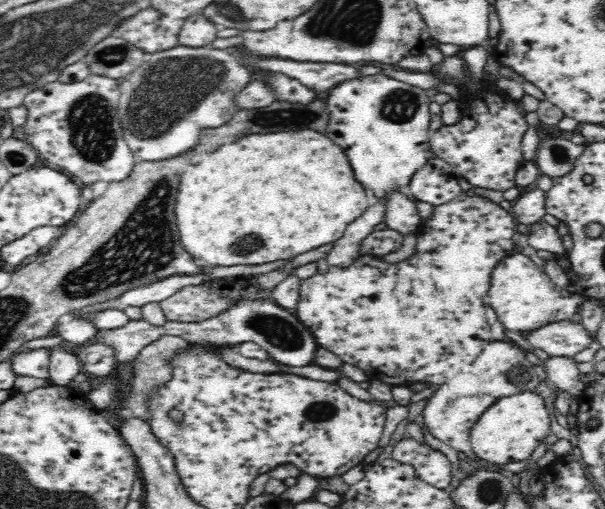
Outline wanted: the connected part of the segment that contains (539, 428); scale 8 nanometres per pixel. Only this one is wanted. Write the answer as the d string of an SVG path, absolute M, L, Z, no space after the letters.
M518 390L510 396L498 399L487 411L483 411L481 419L471 431L471 446L477 457L494 464L507 464L523 461L531 457L531 453L541 445L550 434L551 417L543 397L533 390Z

